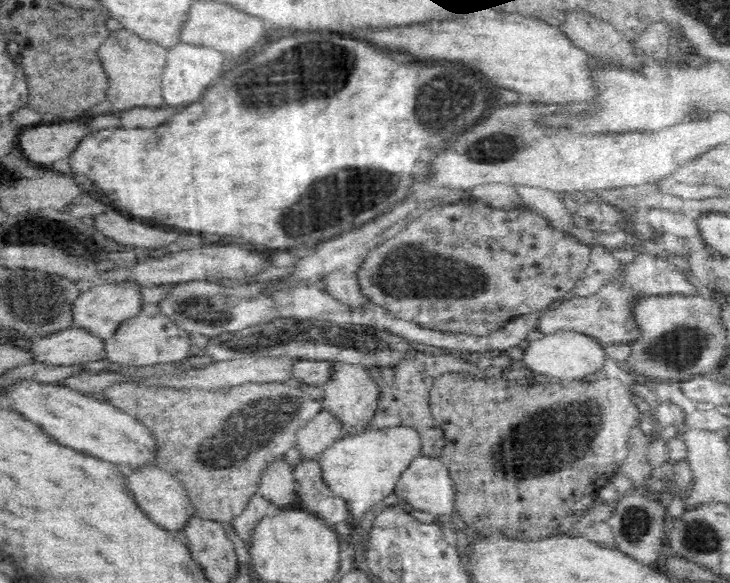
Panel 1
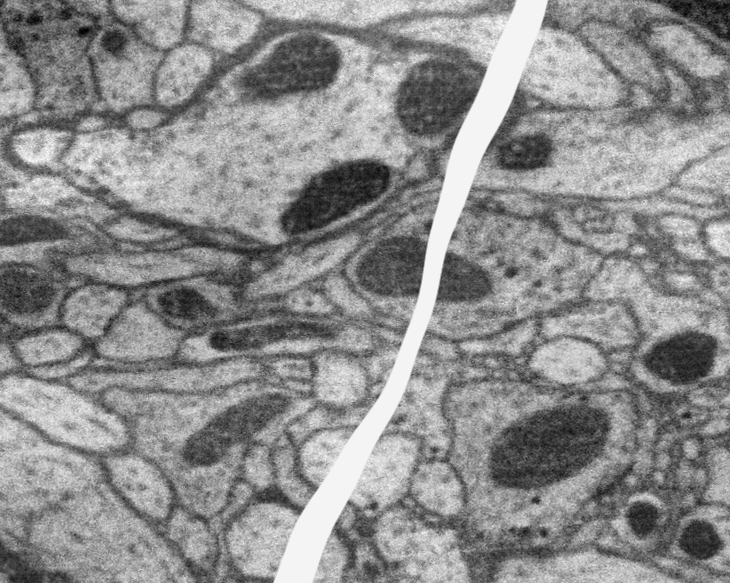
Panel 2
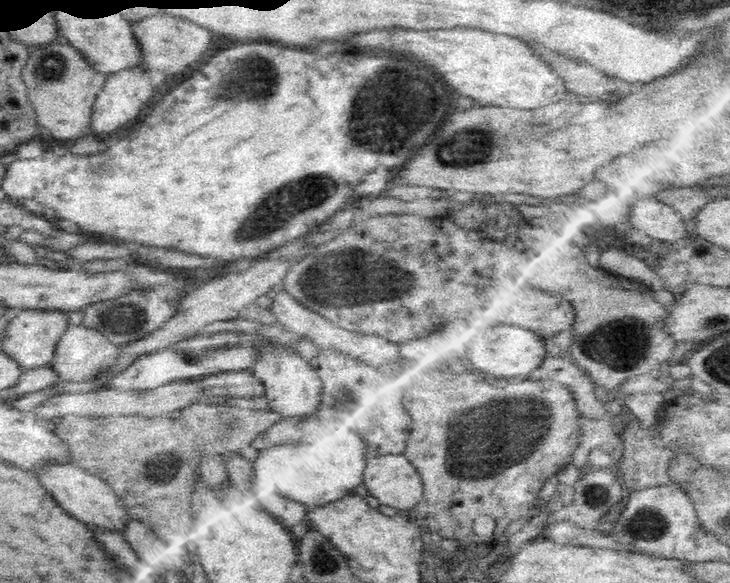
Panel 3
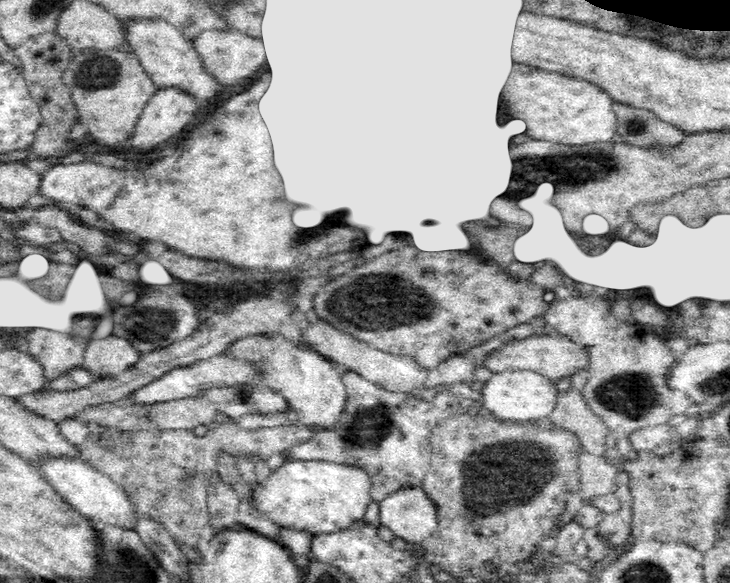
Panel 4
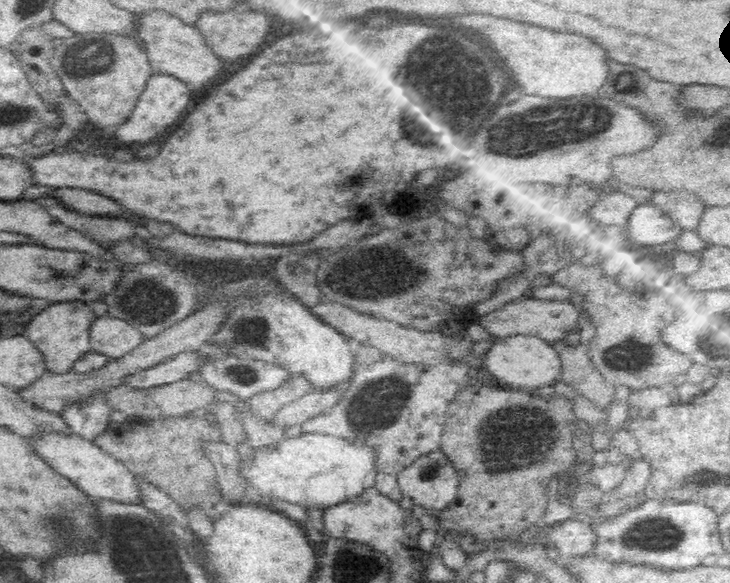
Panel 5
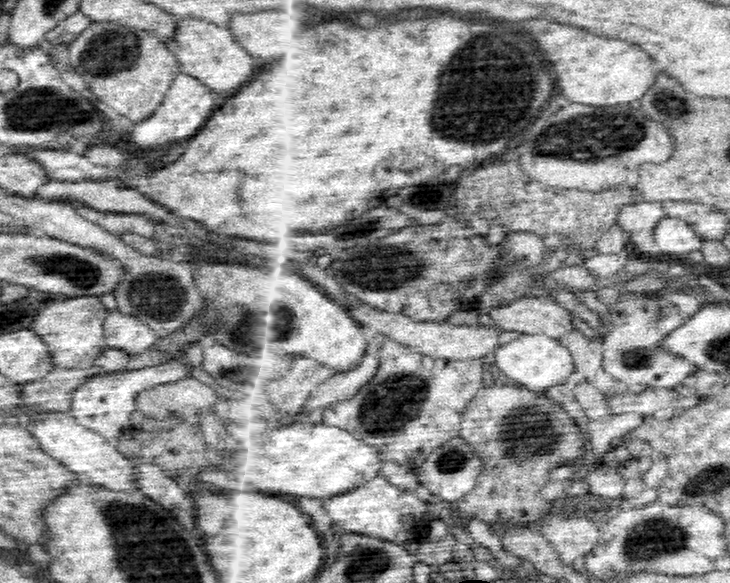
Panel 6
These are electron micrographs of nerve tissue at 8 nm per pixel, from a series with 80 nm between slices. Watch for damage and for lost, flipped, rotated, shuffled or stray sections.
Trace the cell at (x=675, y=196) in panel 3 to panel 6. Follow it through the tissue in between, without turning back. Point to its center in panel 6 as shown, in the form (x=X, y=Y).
(x=712, y=225)

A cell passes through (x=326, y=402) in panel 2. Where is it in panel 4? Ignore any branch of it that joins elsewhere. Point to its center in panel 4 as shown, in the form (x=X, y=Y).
(x=316, y=392)

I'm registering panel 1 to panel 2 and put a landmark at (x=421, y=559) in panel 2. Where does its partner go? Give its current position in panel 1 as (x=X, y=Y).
(x=411, y=555)

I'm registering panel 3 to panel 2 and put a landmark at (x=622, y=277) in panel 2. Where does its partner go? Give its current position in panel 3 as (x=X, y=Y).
(x=560, y=259)

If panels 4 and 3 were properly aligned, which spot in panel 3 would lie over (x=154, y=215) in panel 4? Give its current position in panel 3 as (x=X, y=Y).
(x=114, y=206)

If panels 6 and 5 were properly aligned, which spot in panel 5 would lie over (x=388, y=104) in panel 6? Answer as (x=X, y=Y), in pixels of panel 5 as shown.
(x=364, y=111)

